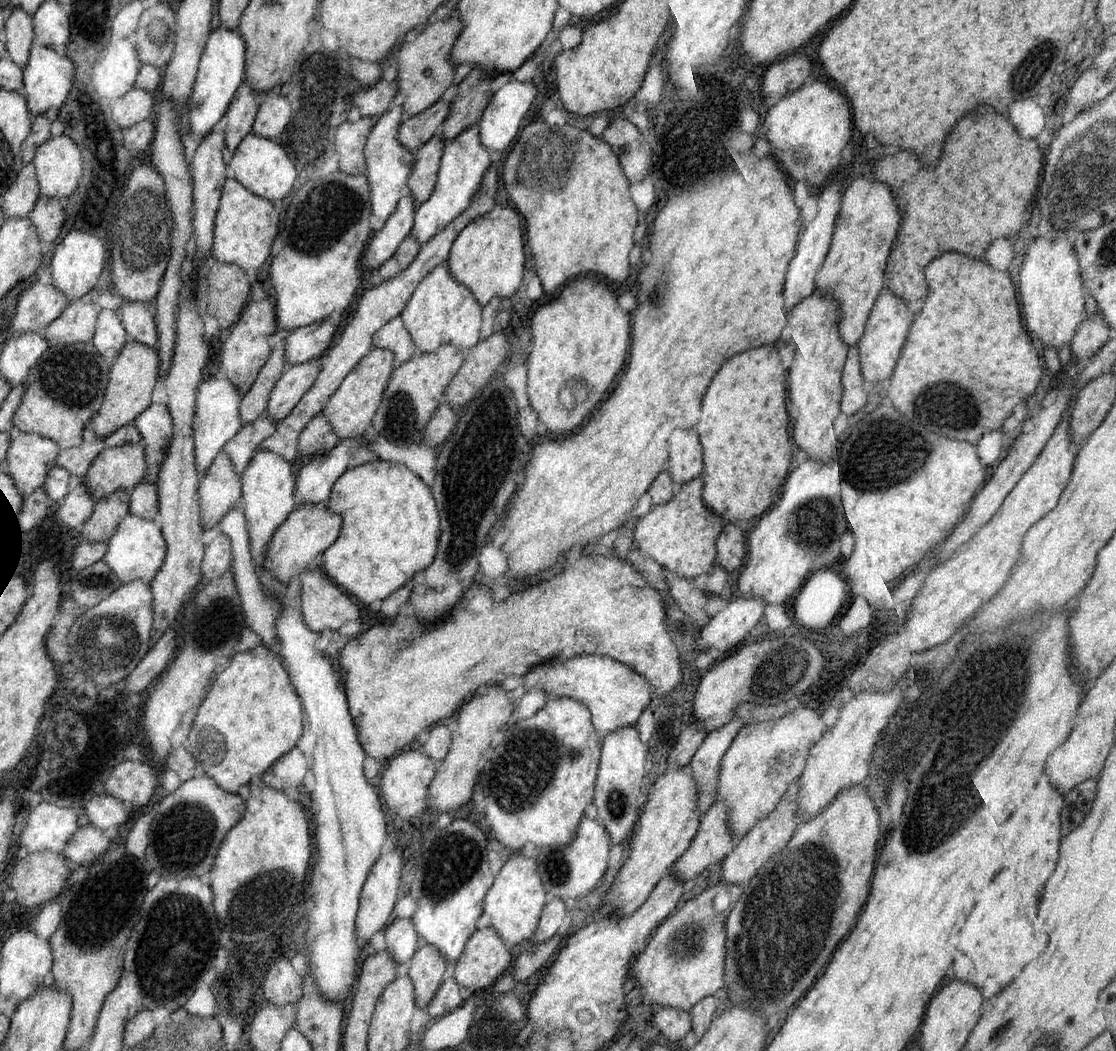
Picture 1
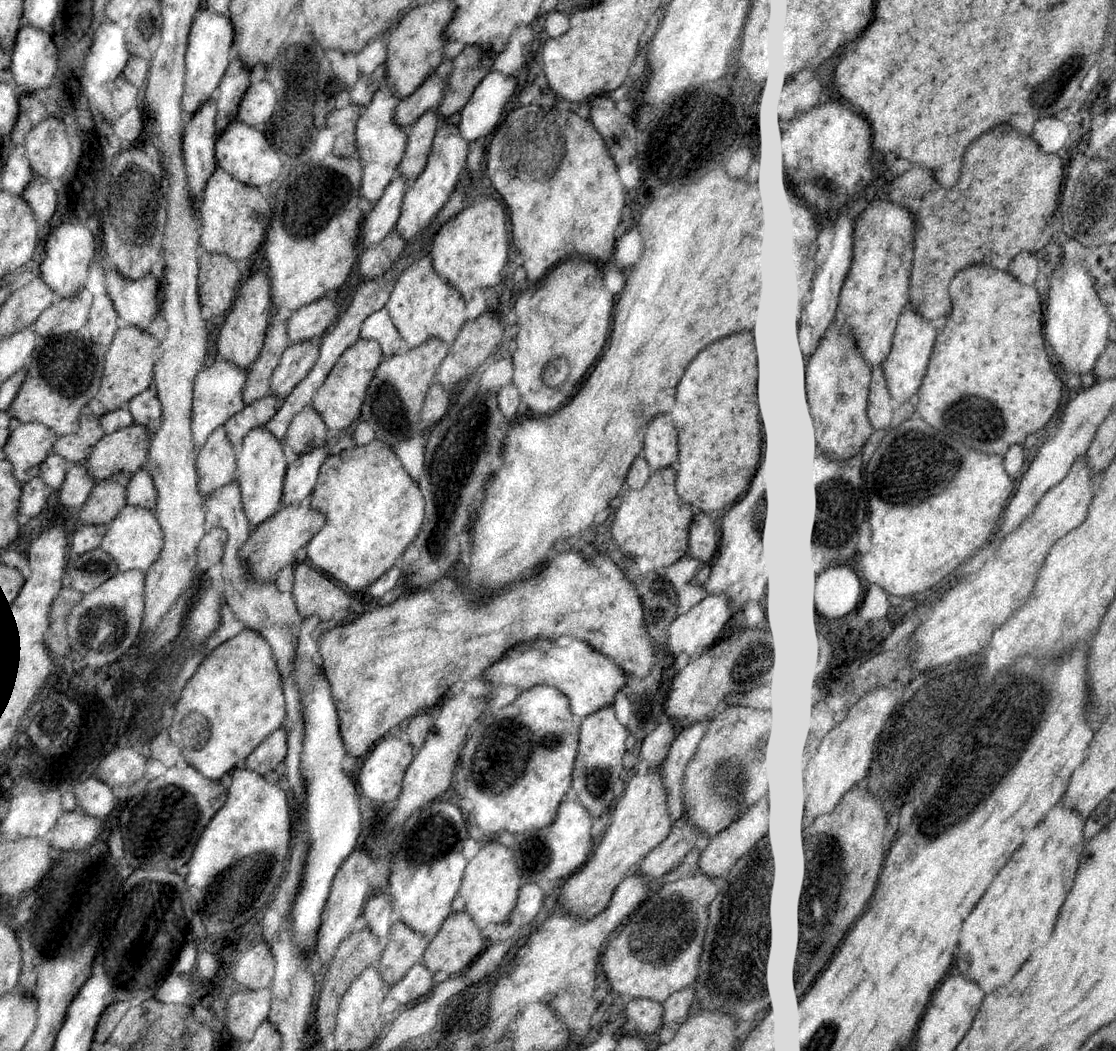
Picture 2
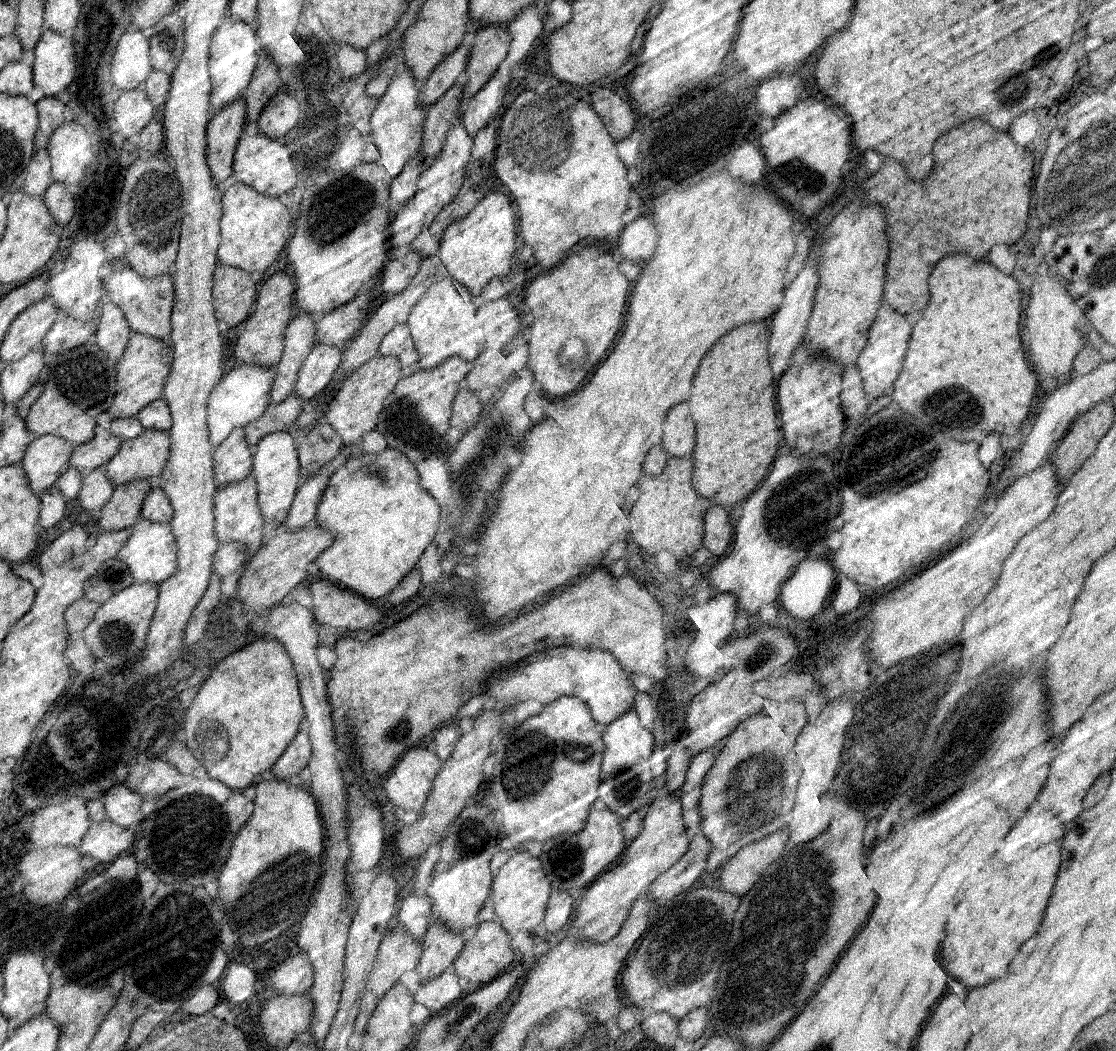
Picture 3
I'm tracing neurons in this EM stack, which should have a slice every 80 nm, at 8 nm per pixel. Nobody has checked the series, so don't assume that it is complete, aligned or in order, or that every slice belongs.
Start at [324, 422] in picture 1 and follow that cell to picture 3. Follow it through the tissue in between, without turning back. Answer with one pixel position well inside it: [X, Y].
[323, 443]

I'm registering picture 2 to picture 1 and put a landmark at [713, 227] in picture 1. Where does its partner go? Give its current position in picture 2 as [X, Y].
[696, 214]

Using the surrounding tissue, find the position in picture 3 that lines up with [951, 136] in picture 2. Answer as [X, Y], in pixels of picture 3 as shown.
[927, 126]

